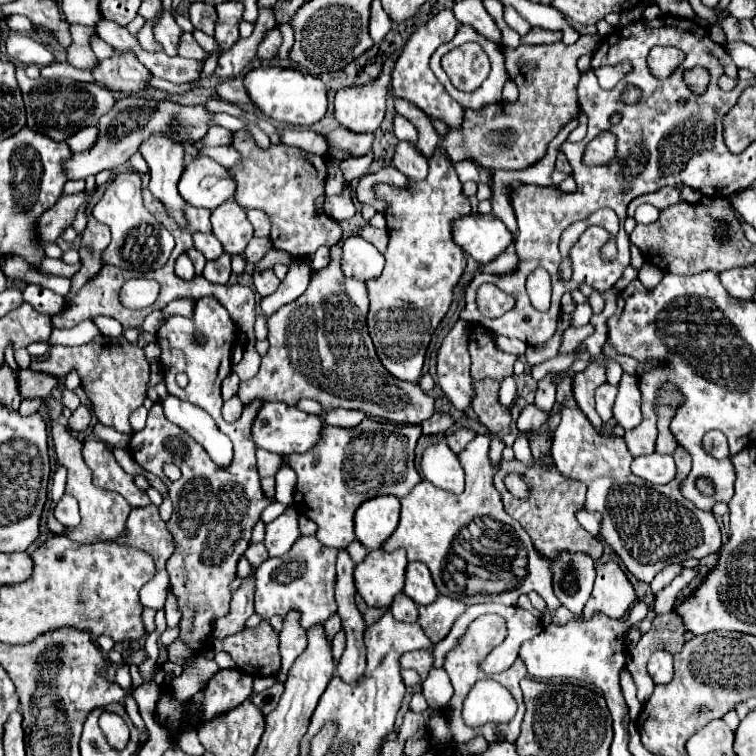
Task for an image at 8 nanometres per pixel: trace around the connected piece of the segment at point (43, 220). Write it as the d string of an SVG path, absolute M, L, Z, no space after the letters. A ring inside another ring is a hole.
M77 193L59 199L55 207L37 219L37 237L41 237L41 243L53 243L63 233L63 229L73 223L77 207L83 203L83 195L85 193Z

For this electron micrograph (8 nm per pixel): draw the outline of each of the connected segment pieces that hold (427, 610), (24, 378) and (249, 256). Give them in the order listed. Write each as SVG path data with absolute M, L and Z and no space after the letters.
M439 595L437 601L431 605L419 607L419 625L423 627L425 635L431 639L431 643L437 643L445 639L445 633L453 627L453 621L467 609L465 603L459 599L449 599L445 595Z
M21 369L17 375L17 387L21 389L23 399L43 399L57 389L57 383L59 379L31 369Z
M253 237L253 239L249 241L249 247L245 249L245 259L251 261L253 265L257 265L257 263L263 259L263 255L265 255L271 247L273 247L273 243L271 243L269 239Z

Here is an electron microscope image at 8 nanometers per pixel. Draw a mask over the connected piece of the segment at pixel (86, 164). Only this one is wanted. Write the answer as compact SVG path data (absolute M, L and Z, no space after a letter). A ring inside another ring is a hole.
M123 97L119 99L113 109L109 113L105 113L105 117L101 117L101 121L97 123L99 129L99 137L93 145L93 149L87 149L85 153L73 153L73 157L69 157L69 161L65 161L65 175L71 179L87 179L89 175L97 175L99 171L105 169L115 169L119 165L123 165L137 149L139 145L155 131L163 131L165 127L169 127L171 119L179 117L187 129L183 131L183 137L189 141L199 141L203 135L207 135L209 123L211 123L211 115L207 113L205 107L197 105L197 107L183 107L177 105L173 101L155 101L155 99L143 99L143 97Z

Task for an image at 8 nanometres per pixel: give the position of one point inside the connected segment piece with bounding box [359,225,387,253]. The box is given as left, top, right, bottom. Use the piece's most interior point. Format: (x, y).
(378, 237)

